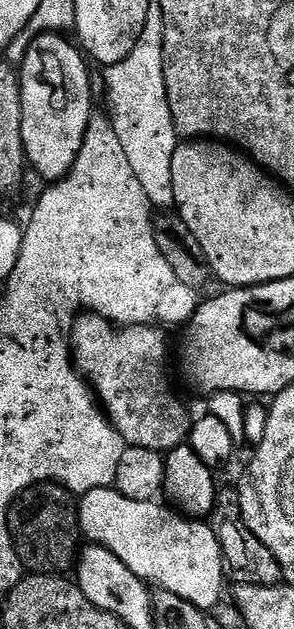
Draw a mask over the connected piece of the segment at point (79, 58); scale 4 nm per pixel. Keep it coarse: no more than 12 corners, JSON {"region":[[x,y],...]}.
{"region":[[37,36],[20,65],[22,133],[46,182],[88,130],[91,69],[77,43]]}

